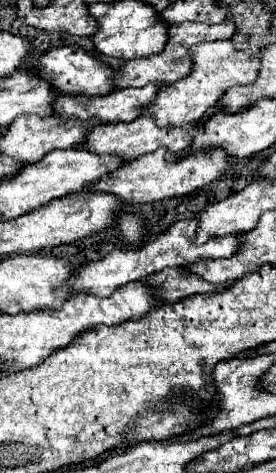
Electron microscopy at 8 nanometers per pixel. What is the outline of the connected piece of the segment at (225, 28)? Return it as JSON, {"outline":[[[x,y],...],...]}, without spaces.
{"outline":[[[225,19],[217,25],[209,23],[195,23],[195,21],[185,21],[183,25],[173,25],[169,29],[171,41],[165,45],[165,49],[157,55],[149,55],[143,59],[133,59],[133,61],[123,61],[121,69],[117,73],[117,87],[143,87],[147,83],[173,83],[177,79],[183,79],[191,73],[193,63],[191,63],[191,51],[189,47],[201,41],[217,41],[217,39],[231,39],[235,33],[235,21]]]}

